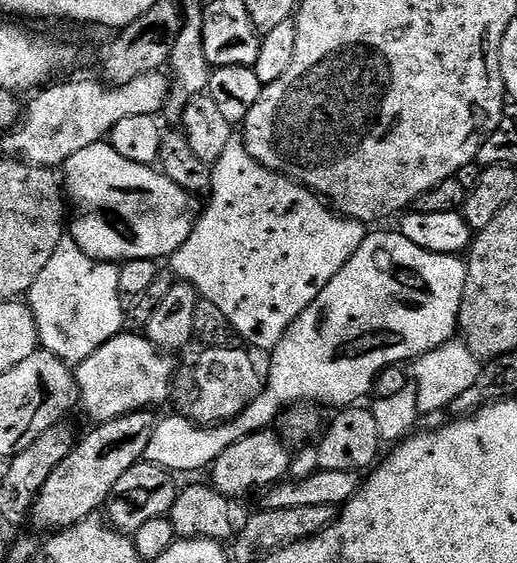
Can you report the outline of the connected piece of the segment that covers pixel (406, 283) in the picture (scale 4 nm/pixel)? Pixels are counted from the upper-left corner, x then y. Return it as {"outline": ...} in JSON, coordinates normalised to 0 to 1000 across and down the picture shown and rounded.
{"outline":[[[772,409],[727,410],[721,417],[720,412],[706,416],[700,435],[685,449],[685,456],[677,456],[677,464],[669,464],[669,471],[636,499],[631,513],[623,513],[623,520],[615,520],[611,533],[565,572],[561,584],[545,599],[545,606],[538,606],[534,618],[522,625],[526,647],[518,652],[518,666],[515,659],[515,679],[509,682],[501,705],[468,735],[458,737],[455,744],[439,751],[389,755],[369,742],[358,741],[354,744],[348,737],[333,737],[327,744],[311,742],[290,776],[290,790],[282,790],[279,815],[317,831],[327,840],[342,840],[340,837],[387,837],[393,829],[397,835],[408,831],[418,815],[429,812],[429,805],[437,805],[437,798],[445,798],[445,790],[453,790],[453,783],[460,783],[470,773],[480,773],[487,766],[507,766],[524,760],[528,757],[526,750],[534,742],[536,750],[551,726],[563,726],[574,719],[621,719],[619,716],[629,716],[631,721],[642,723],[640,726],[663,726],[694,718],[698,712],[704,712],[710,702],[718,703],[721,700],[727,671],[735,668],[743,652],[762,652],[787,647],[791,641],[803,641],[812,632],[832,627],[839,620],[853,616],[855,611],[868,607],[884,593],[890,570],[890,544],[897,533],[897,515],[901,513],[903,483],[905,471],[896,458],[878,453],[857,453],[855,449],[832,449],[824,442],[801,435],[801,428],[785,428],[785,421],[776,417]]]}

